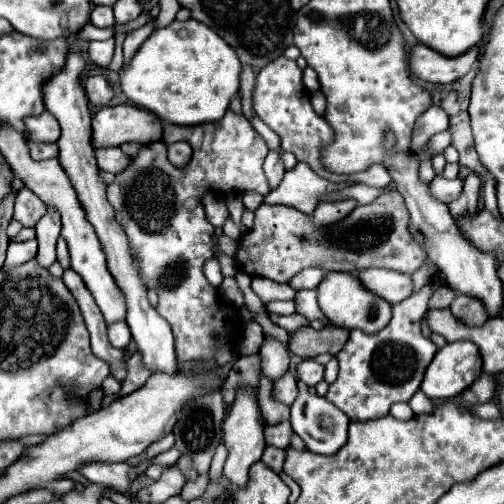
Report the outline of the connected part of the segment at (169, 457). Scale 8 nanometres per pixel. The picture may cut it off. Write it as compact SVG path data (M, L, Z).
M173 447L170 449L170 452L164 452L154 457L150 465L175 465L180 457L181 453Z

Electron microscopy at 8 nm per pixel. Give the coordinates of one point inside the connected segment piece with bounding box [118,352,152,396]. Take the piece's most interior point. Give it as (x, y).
(137, 373)

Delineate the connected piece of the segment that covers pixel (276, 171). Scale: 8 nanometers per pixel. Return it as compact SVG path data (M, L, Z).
M270 152L270 154L266 156L264 172L266 172L266 178L268 178L270 188L272 188L272 190L278 188L278 184L282 182L282 176L284 176L284 164L282 164L278 152Z

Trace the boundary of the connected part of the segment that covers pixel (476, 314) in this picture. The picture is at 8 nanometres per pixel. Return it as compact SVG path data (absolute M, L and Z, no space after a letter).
M456 294L450 310L458 320L462 320L468 326L480 326L488 320L488 312L486 312L482 300L470 298L466 294Z

